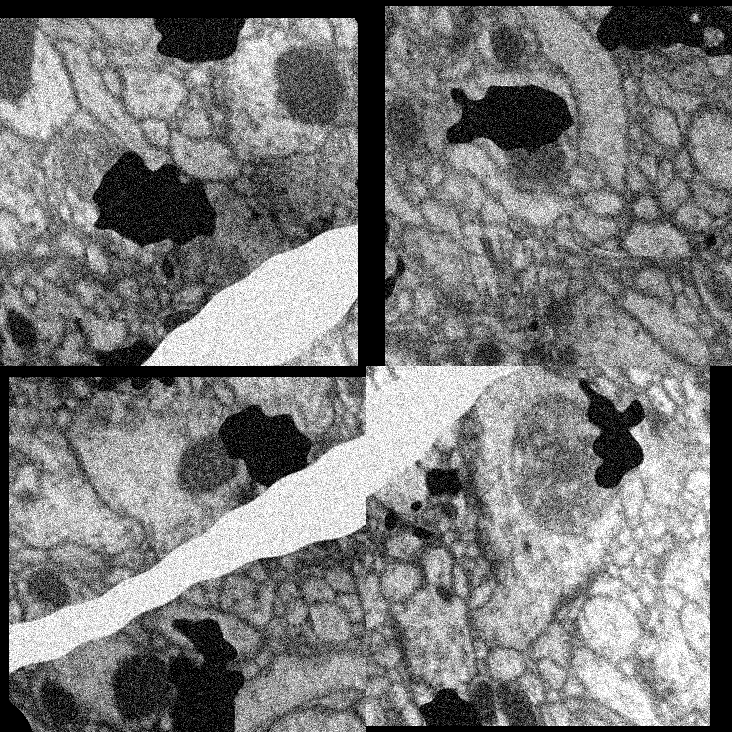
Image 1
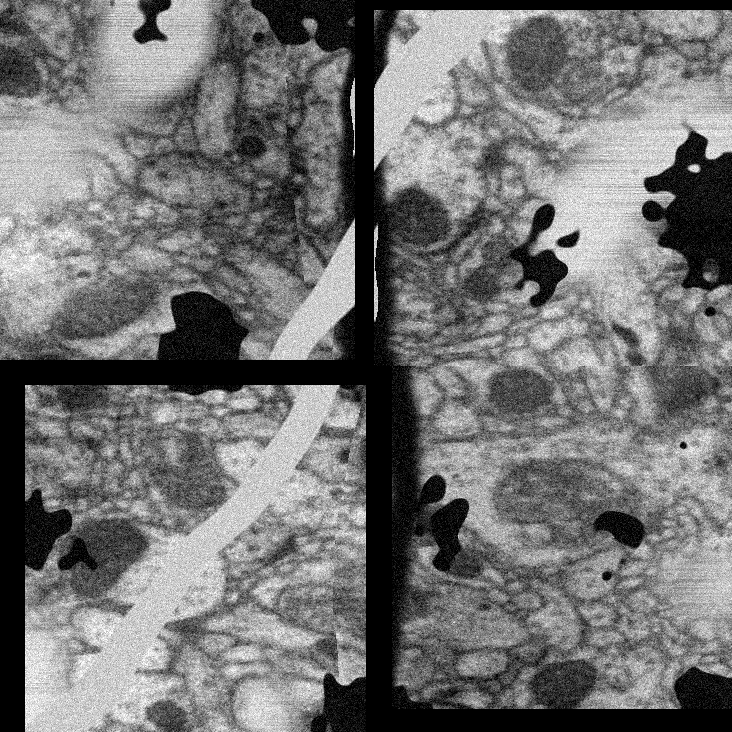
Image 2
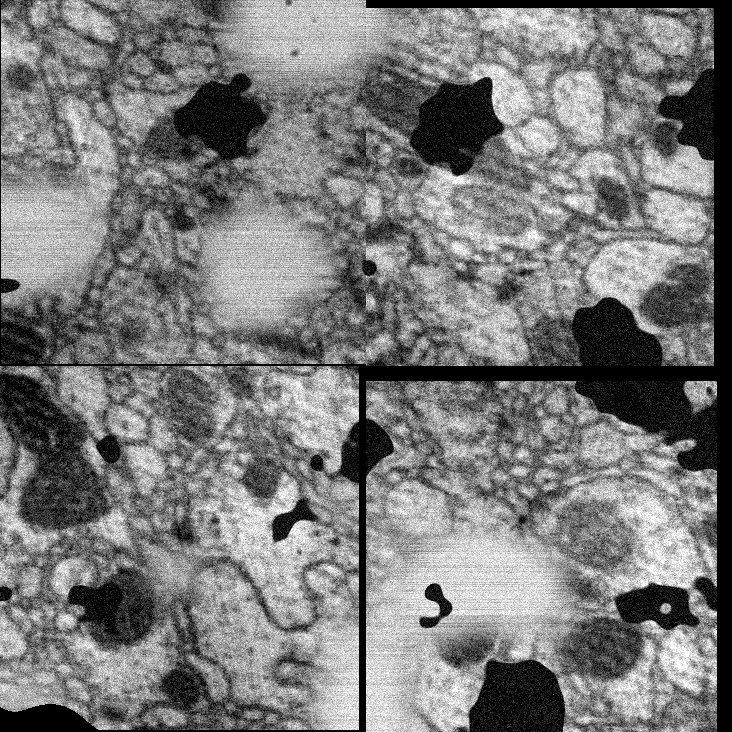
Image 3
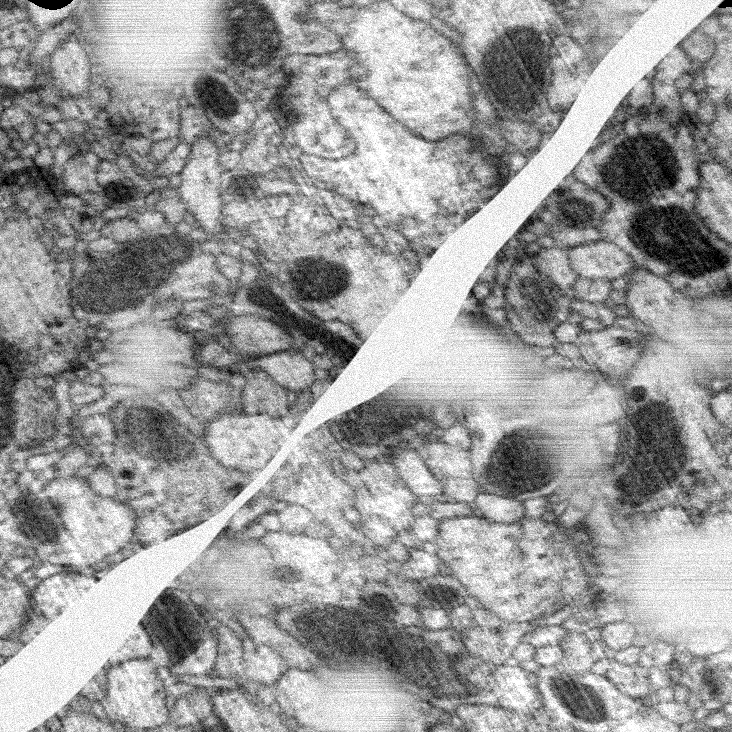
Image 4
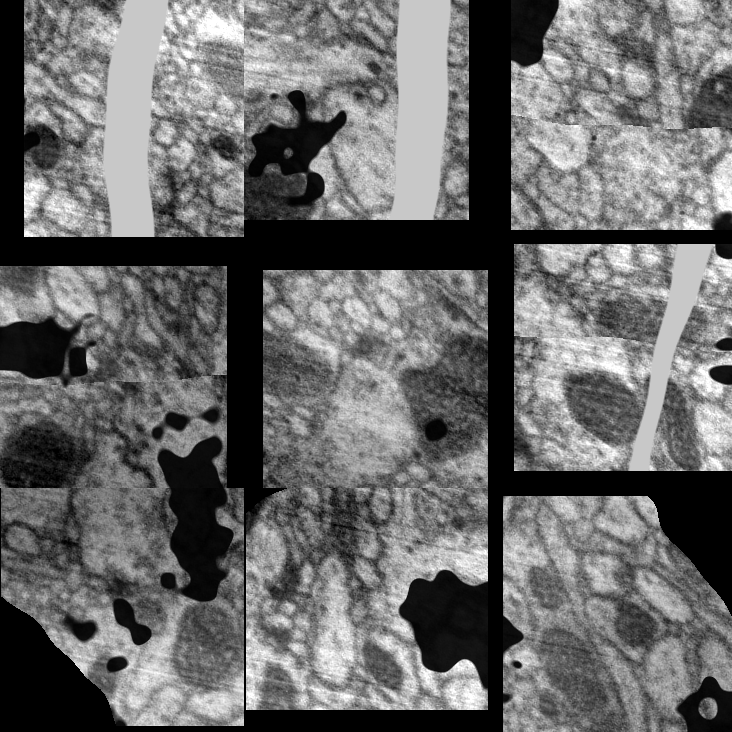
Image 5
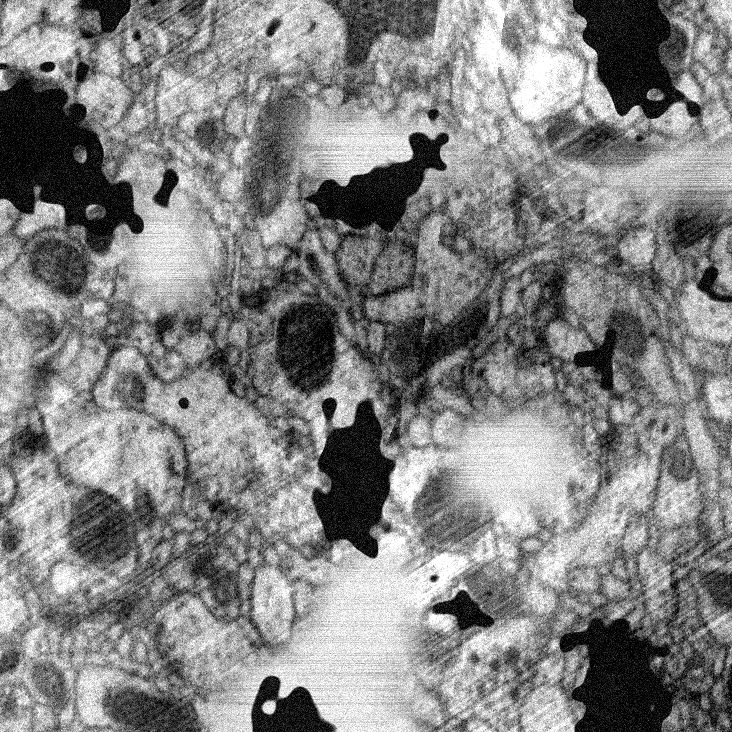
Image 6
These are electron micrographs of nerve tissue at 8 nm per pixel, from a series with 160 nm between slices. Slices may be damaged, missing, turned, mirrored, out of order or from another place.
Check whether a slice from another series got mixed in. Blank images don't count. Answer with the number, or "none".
none

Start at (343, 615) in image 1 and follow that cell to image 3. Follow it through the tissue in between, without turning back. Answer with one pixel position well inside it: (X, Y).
(126, 423)

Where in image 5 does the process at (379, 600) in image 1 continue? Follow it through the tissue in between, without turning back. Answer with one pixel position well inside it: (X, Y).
(468, 697)

